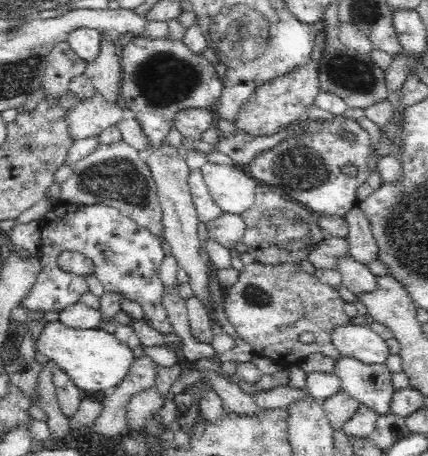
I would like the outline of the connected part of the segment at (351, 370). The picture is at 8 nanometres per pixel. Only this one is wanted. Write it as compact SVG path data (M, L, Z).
M342 355L334 361L334 372L339 376L345 393L360 405L363 404L379 416L391 414L391 399L395 389L391 383L392 373L385 364L367 365Z

